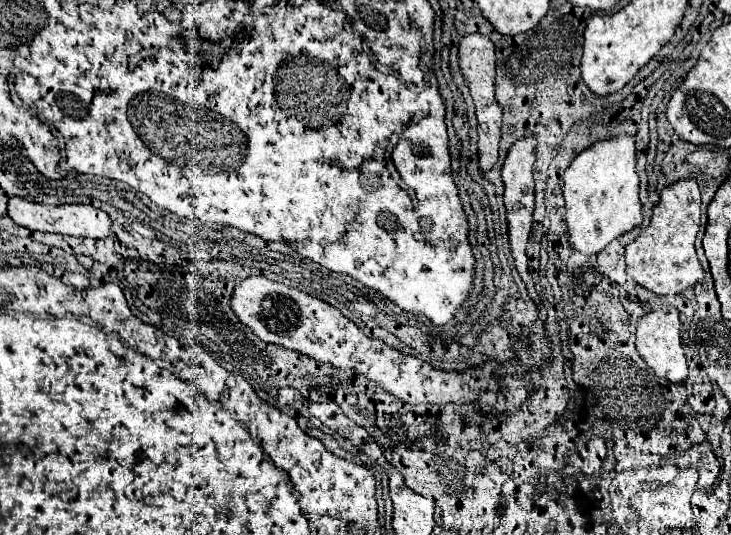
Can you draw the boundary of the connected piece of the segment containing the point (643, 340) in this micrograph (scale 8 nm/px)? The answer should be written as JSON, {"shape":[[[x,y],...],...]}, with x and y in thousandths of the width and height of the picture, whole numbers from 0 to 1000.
{"shape":[[[904,574],[899,581],[891,581],[877,593],[869,619],[869,649],[880,675],[907,708],[915,708],[918,716],[934,716],[940,708],[940,671],[932,645],[932,604],[929,604],[929,581],[923,574]]]}

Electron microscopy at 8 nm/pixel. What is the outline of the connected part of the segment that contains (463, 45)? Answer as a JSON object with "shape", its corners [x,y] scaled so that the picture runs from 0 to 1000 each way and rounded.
{"shape":[[[658,62],[636,65],[628,80],[628,129],[633,136],[633,148],[642,163],[642,174],[650,193],[650,219],[653,219],[653,297],[655,297],[655,320],[666,323],[680,305],[680,282],[683,282],[683,260],[685,260],[685,200],[677,185],[674,155],[677,155],[677,88],[669,77],[669,69]]]}

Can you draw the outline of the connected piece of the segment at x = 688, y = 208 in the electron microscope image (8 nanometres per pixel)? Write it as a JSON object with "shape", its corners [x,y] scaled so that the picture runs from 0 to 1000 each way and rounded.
{"shape":[[[929,335],[904,357],[902,379],[893,387],[891,417],[858,465],[858,510],[896,551],[926,551],[956,529],[964,514],[951,473],[951,439],[956,432],[956,350],[951,335]]]}

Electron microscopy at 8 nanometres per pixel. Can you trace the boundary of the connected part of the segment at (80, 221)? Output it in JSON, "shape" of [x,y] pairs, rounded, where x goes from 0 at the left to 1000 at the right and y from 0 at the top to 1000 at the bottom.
{"shape":[[[15,368],[12,372],[12,406],[37,428],[45,432],[67,432],[67,436],[83,436],[83,439],[100,439],[100,443],[124,443],[124,447],[141,447],[149,439],[149,402],[127,383],[56,383],[56,379],[42,379],[29,368]]]}

